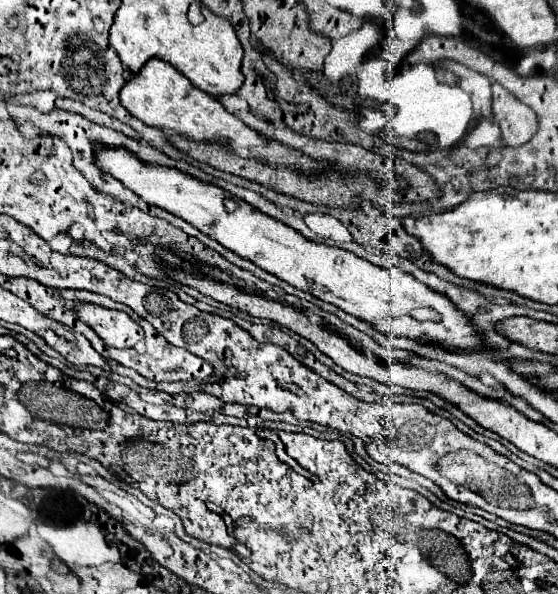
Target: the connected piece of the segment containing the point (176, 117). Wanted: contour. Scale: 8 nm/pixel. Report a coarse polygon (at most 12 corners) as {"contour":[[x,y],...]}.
{"contour":[[158,57],[120,103],[150,127],[216,139],[242,157],[326,167],[266,141]]}

